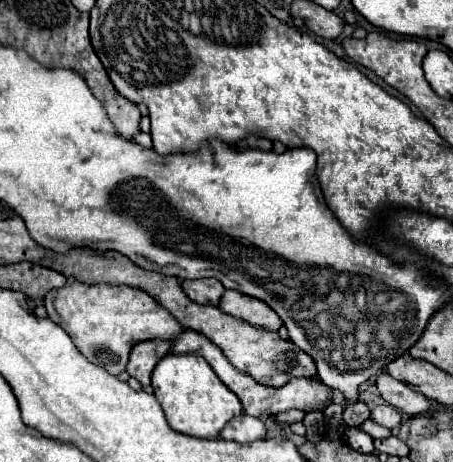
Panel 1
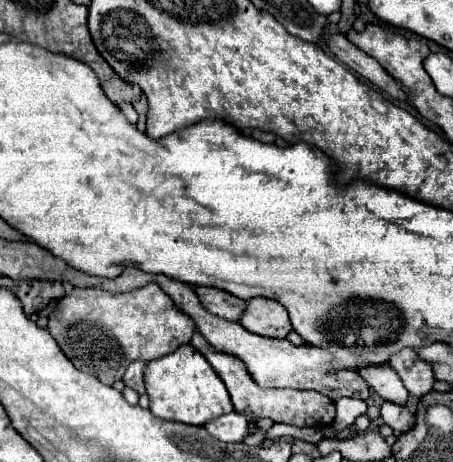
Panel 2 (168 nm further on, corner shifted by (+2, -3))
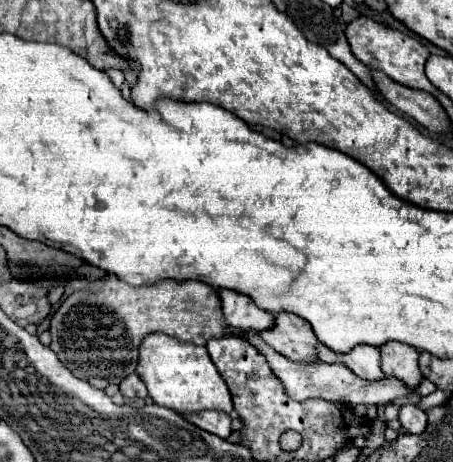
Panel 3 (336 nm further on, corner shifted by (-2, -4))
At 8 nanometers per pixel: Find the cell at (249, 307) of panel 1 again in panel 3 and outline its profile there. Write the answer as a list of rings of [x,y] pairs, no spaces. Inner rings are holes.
[[[293,313],[275,315],[275,327],[269,331],[261,331],[259,337],[291,361],[297,363],[319,361],[317,359],[319,341],[311,325]]]

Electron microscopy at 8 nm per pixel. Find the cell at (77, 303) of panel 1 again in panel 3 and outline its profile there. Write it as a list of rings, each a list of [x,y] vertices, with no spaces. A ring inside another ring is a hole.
[[[105,275],[103,279],[97,279],[89,283],[89,287],[69,295],[63,305],[57,309],[57,313],[51,319],[51,335],[53,343],[51,349],[59,357],[61,363],[79,379],[89,381],[97,389],[105,389],[111,383],[121,383],[127,375],[135,373],[137,367],[137,355],[139,345],[145,335],[163,331],[169,337],[175,337],[179,341],[189,341],[195,345],[205,345],[209,339],[217,339],[227,335],[227,321],[221,313],[221,299],[219,291],[211,285],[205,285],[201,281],[163,281],[159,285],[145,285],[145,287],[133,287],[115,275]]]

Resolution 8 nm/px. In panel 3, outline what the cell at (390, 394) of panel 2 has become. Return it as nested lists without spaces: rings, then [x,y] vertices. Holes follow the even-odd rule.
[[[355,345],[349,353],[341,355],[341,361],[361,379],[383,379],[383,371],[379,367],[379,349],[371,345]]]

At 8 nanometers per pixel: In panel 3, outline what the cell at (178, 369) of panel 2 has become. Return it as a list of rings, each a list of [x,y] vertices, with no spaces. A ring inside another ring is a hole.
[[[153,333],[141,343],[137,375],[141,377],[141,381],[145,381],[147,391],[157,405],[169,407],[181,415],[205,409],[223,413],[233,411],[229,389],[205,347],[193,343],[177,343],[177,339],[171,339],[165,333]]]

